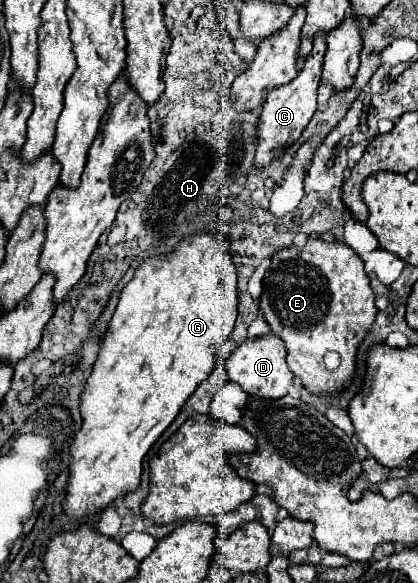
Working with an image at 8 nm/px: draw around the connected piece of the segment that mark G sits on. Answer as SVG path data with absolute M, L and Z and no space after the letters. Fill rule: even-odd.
M215 233L183 239L167 257L141 263L135 277L121 291L119 305L101 339L97 361L79 399L83 421L69 447L71 463L63 501L63 513L71 521L95 515L139 487L143 457L173 423L197 385L209 377L215 351L233 331L237 303L237 271L227 245Z

